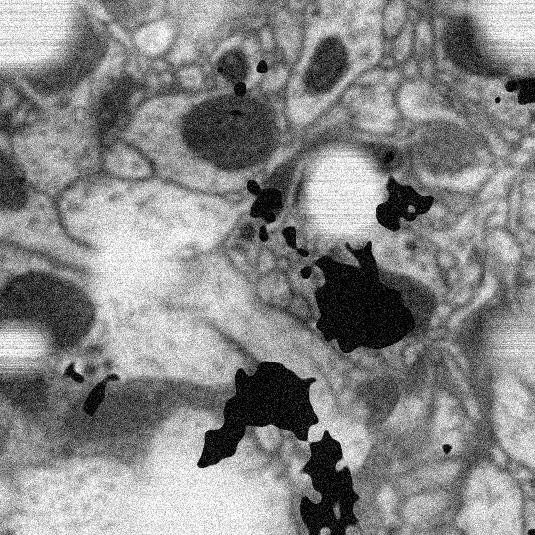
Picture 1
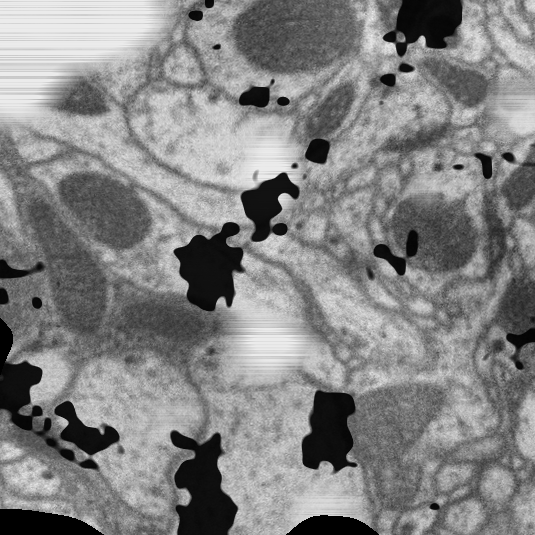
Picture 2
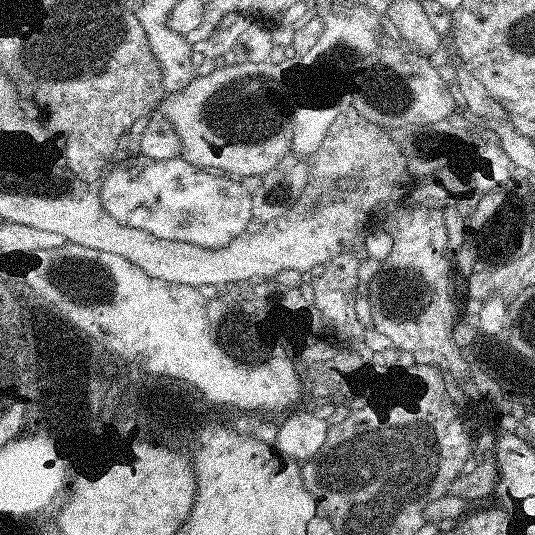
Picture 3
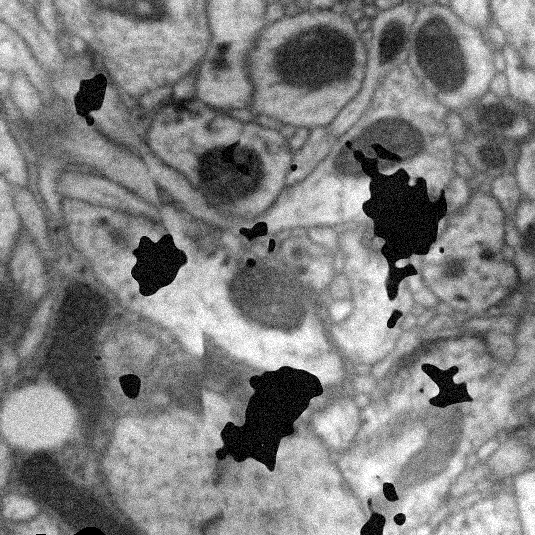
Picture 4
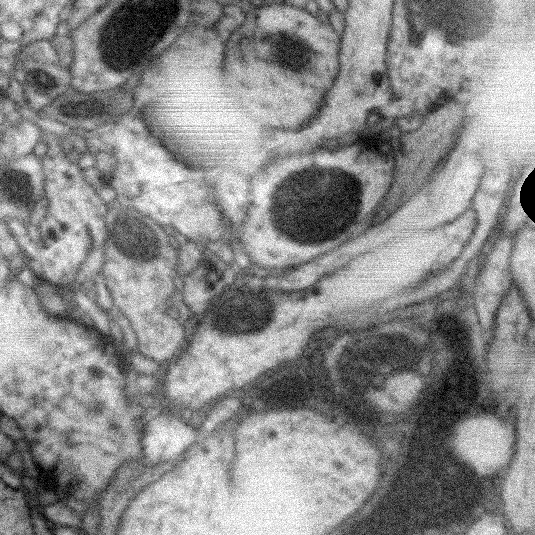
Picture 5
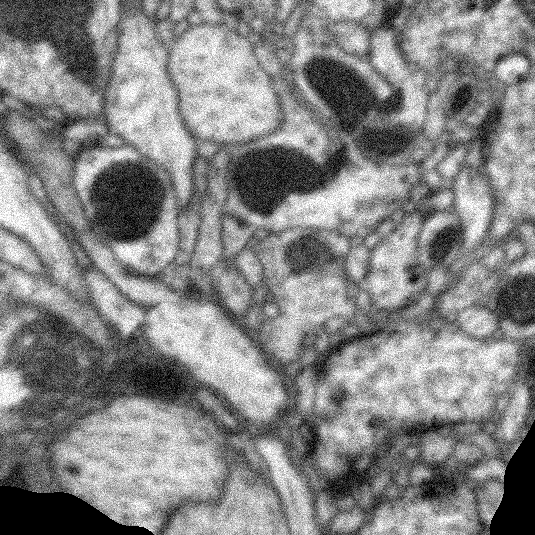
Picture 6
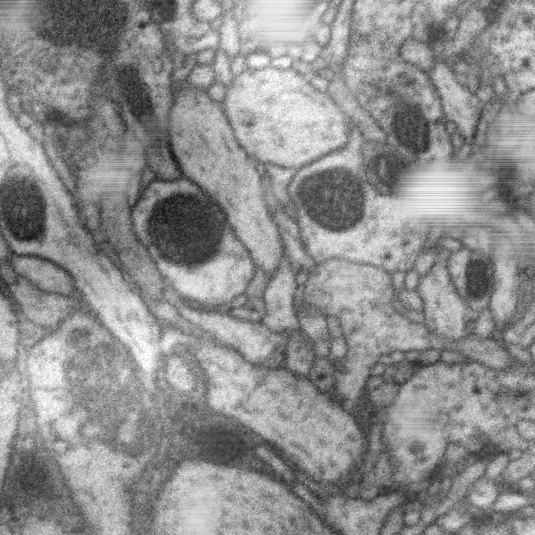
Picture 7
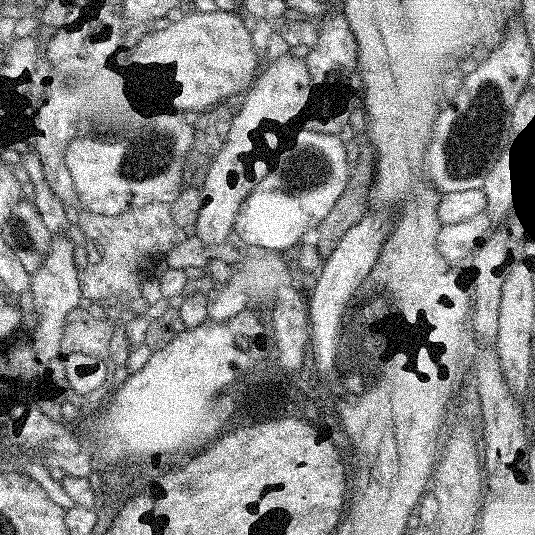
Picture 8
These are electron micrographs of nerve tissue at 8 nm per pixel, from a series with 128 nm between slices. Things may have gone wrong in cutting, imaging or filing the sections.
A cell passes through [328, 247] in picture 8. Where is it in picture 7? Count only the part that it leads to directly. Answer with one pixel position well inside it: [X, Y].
[142, 269]

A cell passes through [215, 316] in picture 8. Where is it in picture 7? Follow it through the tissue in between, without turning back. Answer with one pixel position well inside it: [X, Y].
[262, 347]

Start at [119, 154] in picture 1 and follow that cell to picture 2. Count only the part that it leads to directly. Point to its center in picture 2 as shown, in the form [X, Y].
[183, 66]

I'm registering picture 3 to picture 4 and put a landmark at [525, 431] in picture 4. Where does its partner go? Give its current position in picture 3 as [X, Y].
[503, 448]

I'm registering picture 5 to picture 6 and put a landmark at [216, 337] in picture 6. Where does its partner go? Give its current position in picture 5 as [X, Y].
[213, 349]

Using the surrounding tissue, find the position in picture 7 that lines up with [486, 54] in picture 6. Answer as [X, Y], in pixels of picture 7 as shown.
[508, 92]

